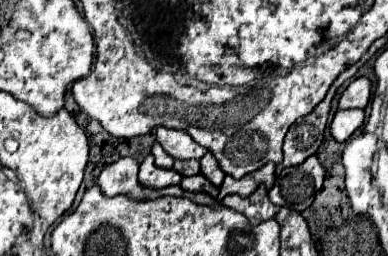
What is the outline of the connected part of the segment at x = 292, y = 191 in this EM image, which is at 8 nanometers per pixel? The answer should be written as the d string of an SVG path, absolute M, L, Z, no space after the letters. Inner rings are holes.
M310 156L294 168L284 168L274 186L268 190L268 196L276 206L304 212L306 208L310 208L314 194L318 192L322 182L324 168L320 166L316 156Z

